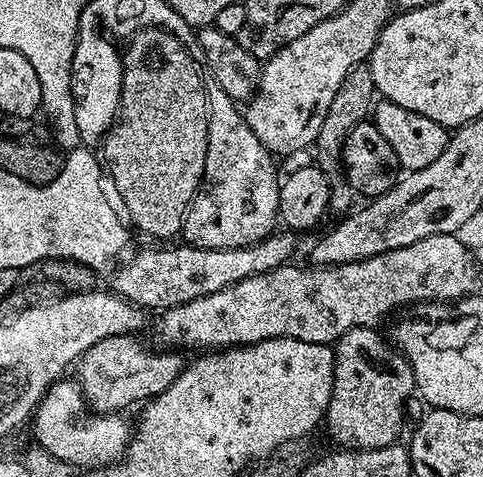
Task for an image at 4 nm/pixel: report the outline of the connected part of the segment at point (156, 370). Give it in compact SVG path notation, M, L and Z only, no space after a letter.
M110 335L81 356L82 362L87 362L87 380L81 383L83 394L104 414L126 412L126 407L134 403L139 405L165 393L184 369L185 359L179 356L182 354L171 349L154 351L137 340L135 335Z

